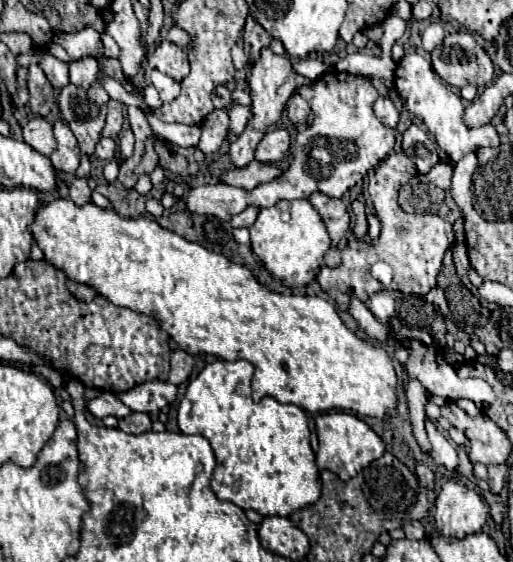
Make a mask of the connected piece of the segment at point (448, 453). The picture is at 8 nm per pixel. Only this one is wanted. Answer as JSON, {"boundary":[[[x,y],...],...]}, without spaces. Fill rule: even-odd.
{"boundary":[[[426,420],[426,430],[428,430],[430,444],[432,444],[430,456],[432,456],[436,462],[444,464],[444,466],[446,466],[446,470],[450,470],[450,472],[452,472],[452,470],[456,470],[456,466],[458,466],[458,456],[456,456],[454,446],[452,446],[444,436],[440,436],[440,434],[438,434],[436,426],[434,426],[430,420]]]}

